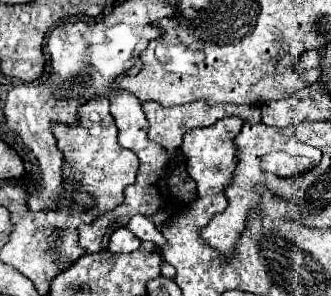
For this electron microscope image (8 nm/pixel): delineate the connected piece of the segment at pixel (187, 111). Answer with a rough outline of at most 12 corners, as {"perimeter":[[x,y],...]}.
{"perimeter":[[146,101],[148,139],[174,153],[188,131],[224,117],[260,123],[260,107]]}

